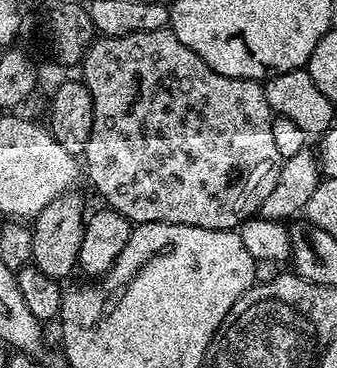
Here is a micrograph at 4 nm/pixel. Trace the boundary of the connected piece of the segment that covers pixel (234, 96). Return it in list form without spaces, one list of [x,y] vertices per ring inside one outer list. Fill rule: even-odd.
[[[170,28],[120,37],[100,36],[88,46],[81,62],[82,69],[81,80],[87,86],[89,95],[93,95],[93,131],[89,131],[85,154],[85,177],[91,180],[92,187],[103,196],[102,204],[106,208],[116,209],[135,225],[177,223],[206,229],[238,230],[244,221],[258,214],[263,200],[273,192],[277,175],[281,175],[285,160],[281,155],[277,155],[277,146],[273,144],[273,114],[260,82],[226,77],[213,71],[213,67],[209,67],[209,63],[205,63],[201,55],[189,51],[189,47],[185,47],[185,43],[181,43],[181,39],[177,39],[177,35],[172,33]]]

